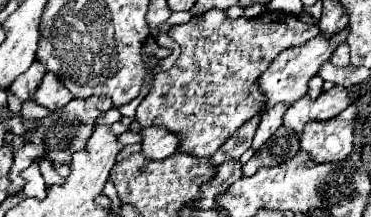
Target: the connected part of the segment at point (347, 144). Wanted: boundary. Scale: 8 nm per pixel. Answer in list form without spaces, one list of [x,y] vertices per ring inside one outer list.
[[[349,106],[337,118],[309,122],[301,134],[301,152],[307,152],[315,164],[343,162],[353,148],[355,116],[355,106]]]

